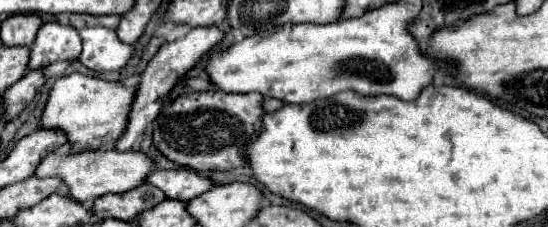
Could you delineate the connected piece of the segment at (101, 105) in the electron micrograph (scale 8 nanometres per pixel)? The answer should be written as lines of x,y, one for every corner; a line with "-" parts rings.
81,73
61,77
49,91
49,99
41,115
41,127
63,131
67,143
71,143
71,153
109,149
123,133
123,125
127,125
127,109
131,107
133,95
135,87
129,89
121,83
111,83

